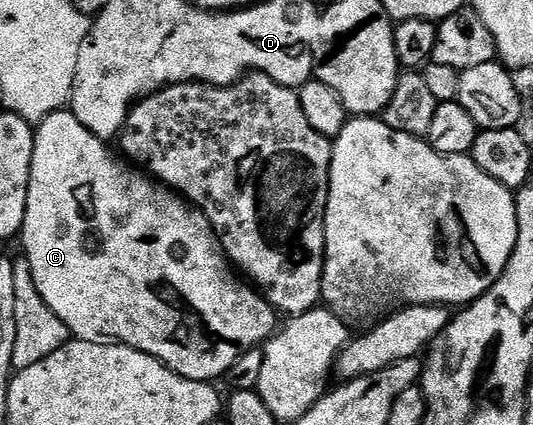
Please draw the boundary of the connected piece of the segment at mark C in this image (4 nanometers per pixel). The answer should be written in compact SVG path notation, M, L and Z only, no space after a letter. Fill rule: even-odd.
M70 110L46 116L37 126L33 146L33 166L29 174L29 202L25 206L25 222L21 233L21 241L23 240L21 252L27 256L29 265L32 266L33 281L37 284L38 293L48 304L49 309L61 318L74 339L128 344L130 348L136 348L157 358L165 367L190 380L215 382L218 376L219 379L226 377L233 362L237 362L241 354L245 354L250 348L266 345L275 335L277 331L275 307L263 297L262 292L241 278L240 273L223 252L209 218L200 208L184 200L179 193L171 191L166 184L160 184L146 171L136 170L126 159L118 155L115 157L107 148L110 147L104 141L98 140L93 133L85 130L85 126L81 126L81 122L77 122L77 118Z

